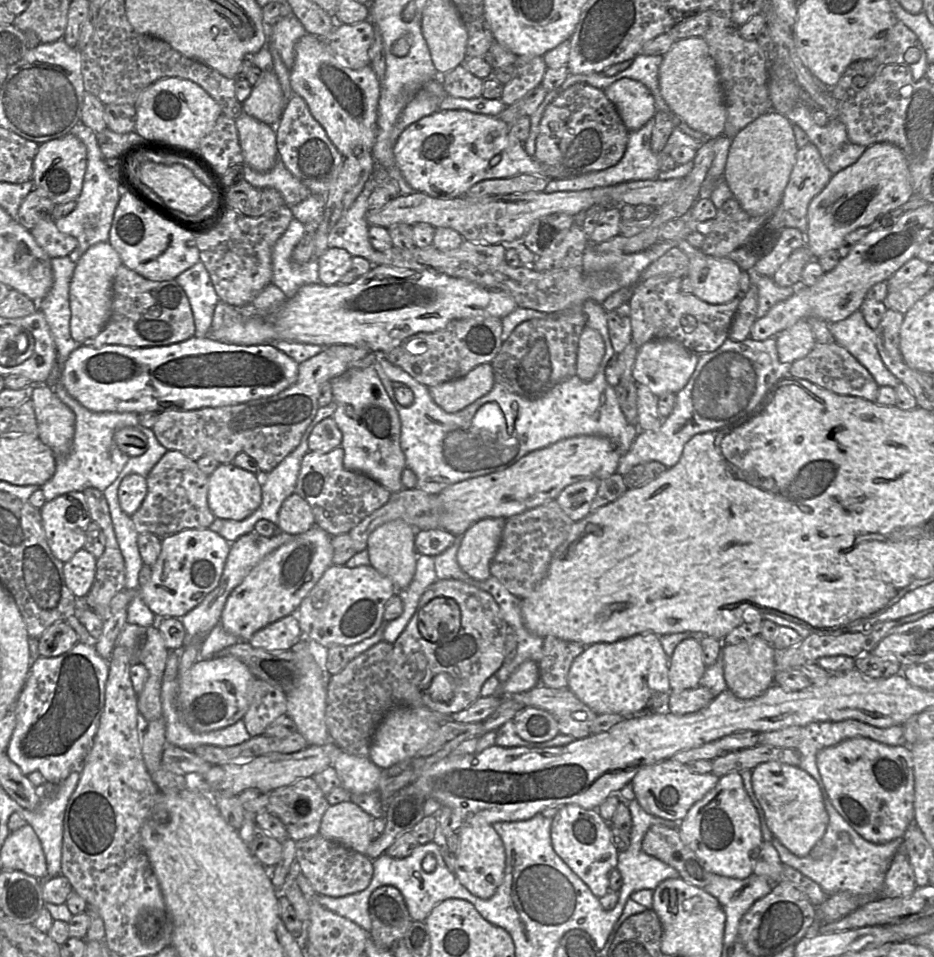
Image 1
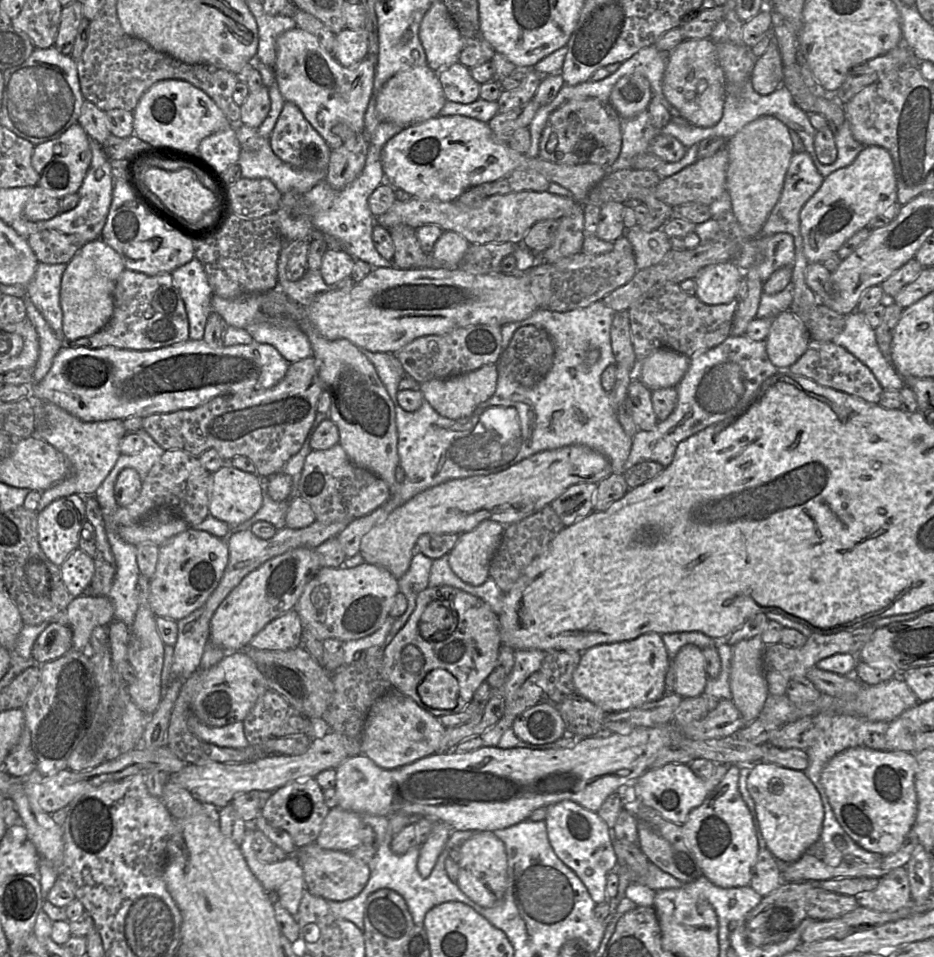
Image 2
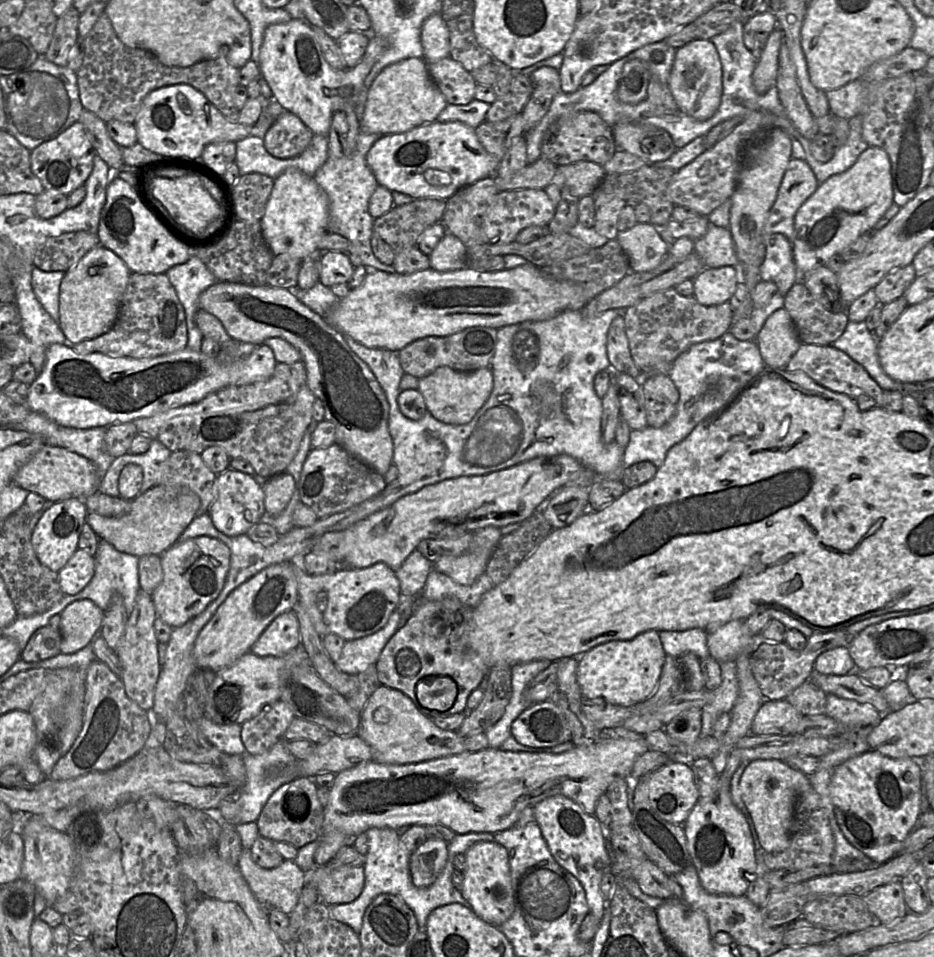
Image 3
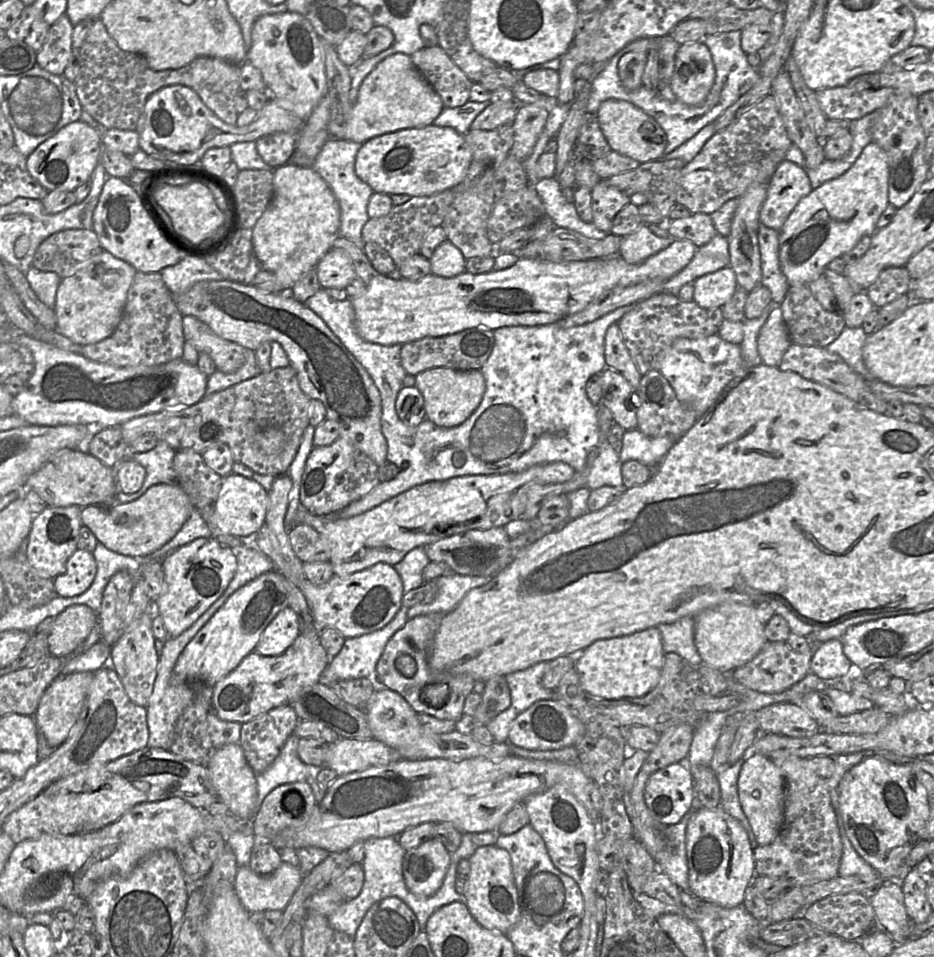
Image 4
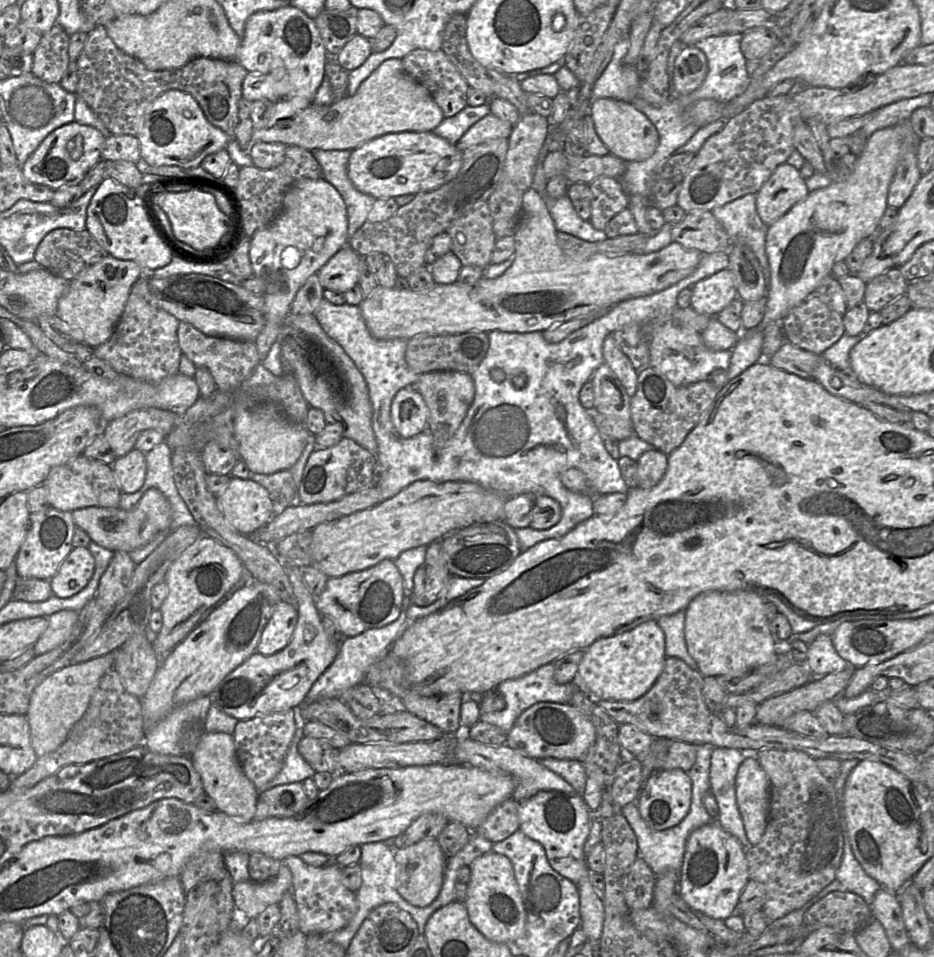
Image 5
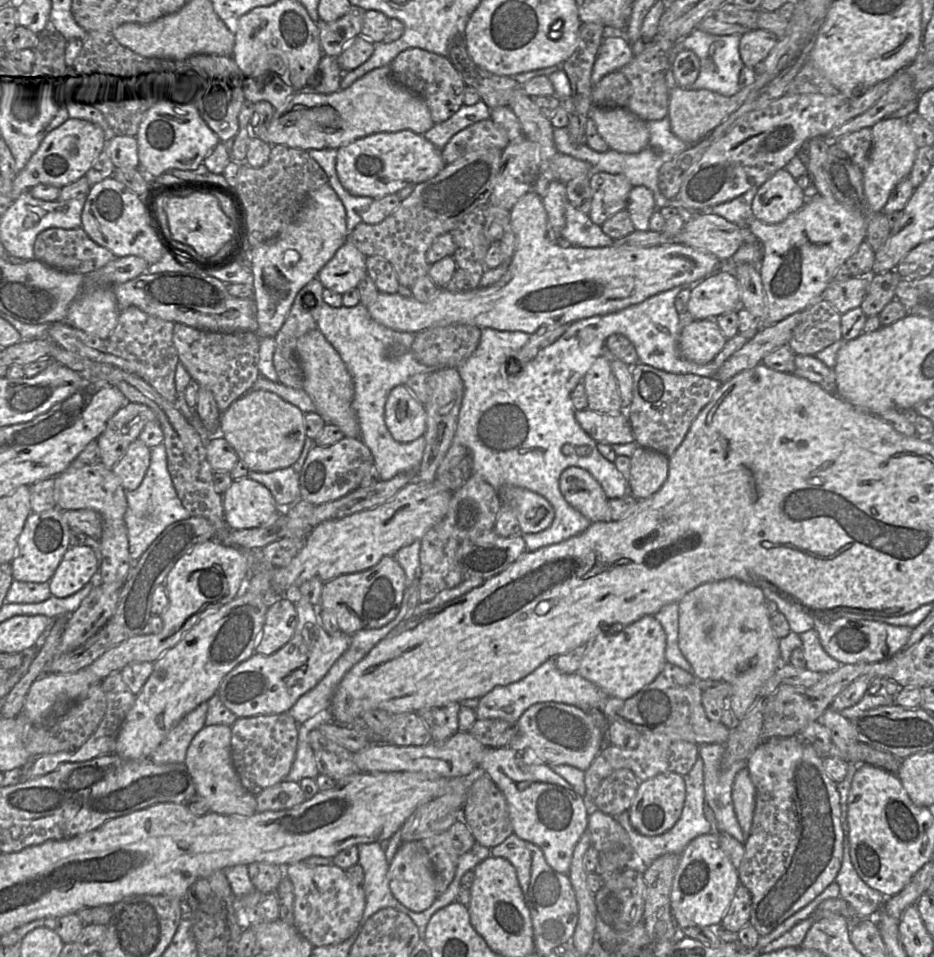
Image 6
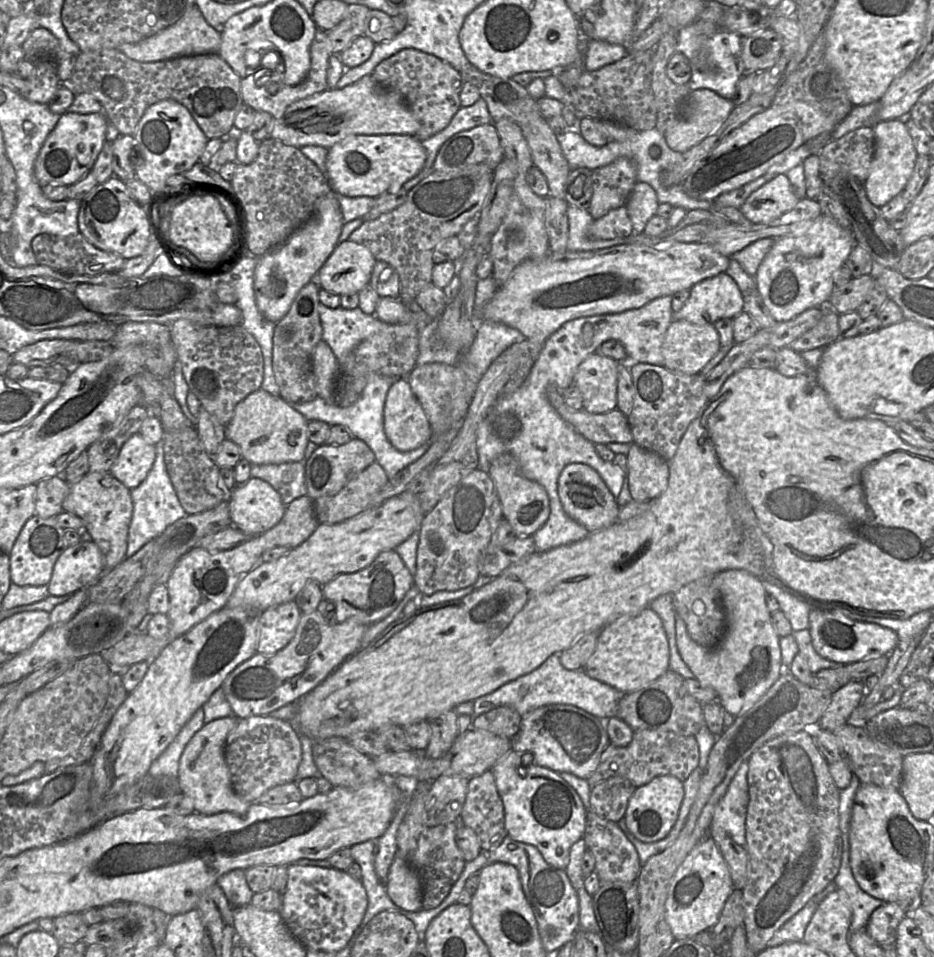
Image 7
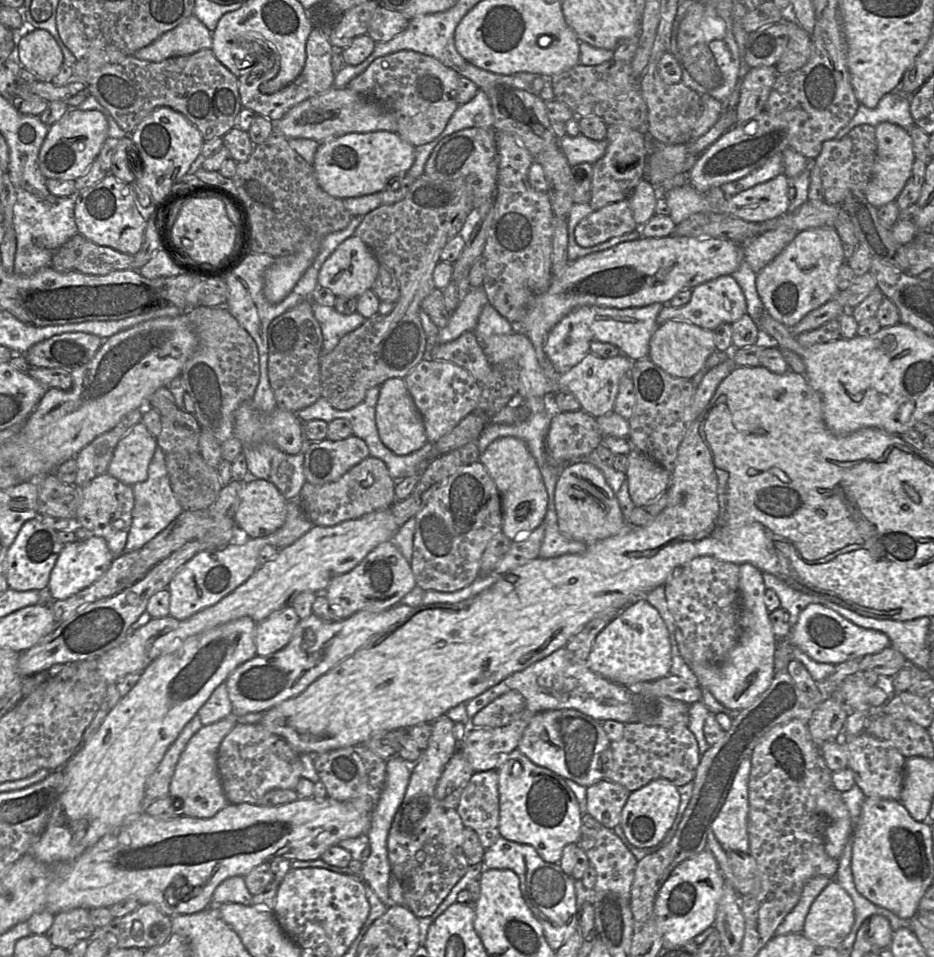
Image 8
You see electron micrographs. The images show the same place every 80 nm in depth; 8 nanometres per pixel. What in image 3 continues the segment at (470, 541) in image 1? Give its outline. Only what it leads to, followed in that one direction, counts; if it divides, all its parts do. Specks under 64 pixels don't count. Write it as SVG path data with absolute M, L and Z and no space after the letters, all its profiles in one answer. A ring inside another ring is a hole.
M488 526L473 533L469 549L460 556L445 556L433 563L433 568L456 583L472 585L485 573L488 562L502 534L500 528Z

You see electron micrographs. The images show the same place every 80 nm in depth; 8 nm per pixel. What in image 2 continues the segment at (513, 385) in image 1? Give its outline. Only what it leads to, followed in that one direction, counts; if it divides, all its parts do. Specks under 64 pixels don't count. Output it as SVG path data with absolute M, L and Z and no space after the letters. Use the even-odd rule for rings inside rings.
M527 325L514 332L496 367L515 382L531 387L544 378L553 360L554 346L548 333Z

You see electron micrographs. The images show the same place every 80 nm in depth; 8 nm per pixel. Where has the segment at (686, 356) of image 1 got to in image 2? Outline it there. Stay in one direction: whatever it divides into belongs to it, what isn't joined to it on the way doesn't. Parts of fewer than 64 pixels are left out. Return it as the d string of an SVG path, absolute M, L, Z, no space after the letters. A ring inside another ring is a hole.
M661 348L637 365L636 379L649 390L675 387L689 368L690 357Z

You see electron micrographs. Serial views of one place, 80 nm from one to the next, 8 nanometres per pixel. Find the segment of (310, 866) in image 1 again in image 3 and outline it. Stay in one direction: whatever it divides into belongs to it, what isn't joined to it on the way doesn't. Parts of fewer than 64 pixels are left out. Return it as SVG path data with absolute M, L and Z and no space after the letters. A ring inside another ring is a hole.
M335 860L315 865L305 874L307 883L315 887L320 901L328 906L353 902L365 884L363 866L340 865Z

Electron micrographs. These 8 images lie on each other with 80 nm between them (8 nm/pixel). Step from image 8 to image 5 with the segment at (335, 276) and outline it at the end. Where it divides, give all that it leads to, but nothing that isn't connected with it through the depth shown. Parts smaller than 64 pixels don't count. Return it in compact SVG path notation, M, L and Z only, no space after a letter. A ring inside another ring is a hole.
M349 245L342 247L317 275L324 289L345 293L359 282L361 256Z

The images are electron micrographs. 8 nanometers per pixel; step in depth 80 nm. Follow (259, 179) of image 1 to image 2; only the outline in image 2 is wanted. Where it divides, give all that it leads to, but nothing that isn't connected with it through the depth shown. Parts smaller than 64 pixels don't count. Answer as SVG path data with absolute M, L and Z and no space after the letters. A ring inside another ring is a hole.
M269 139L264 140L263 146L258 151L241 149L237 164L241 168L242 178L269 179L282 194L295 192L305 195L324 180L327 174L327 171L295 169L284 163L273 153Z

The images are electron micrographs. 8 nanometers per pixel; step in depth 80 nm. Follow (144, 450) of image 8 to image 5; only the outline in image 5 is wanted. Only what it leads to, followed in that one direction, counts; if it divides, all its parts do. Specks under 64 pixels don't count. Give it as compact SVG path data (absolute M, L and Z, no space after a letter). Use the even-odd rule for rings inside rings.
M134 448L112 465L120 489L125 494L137 492L145 481L147 464L145 453Z

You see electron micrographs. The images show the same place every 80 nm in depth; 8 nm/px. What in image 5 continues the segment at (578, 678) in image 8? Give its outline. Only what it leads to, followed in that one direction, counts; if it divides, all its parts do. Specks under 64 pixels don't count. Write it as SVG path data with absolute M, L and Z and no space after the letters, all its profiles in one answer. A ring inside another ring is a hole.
M547 663L520 678L501 682L497 685L496 689L505 699L505 708L500 711L481 714L480 721L497 726L505 733L508 733L520 714L536 703L552 702L568 704L574 694L574 681L566 684L559 684L555 681L554 674L554 663Z

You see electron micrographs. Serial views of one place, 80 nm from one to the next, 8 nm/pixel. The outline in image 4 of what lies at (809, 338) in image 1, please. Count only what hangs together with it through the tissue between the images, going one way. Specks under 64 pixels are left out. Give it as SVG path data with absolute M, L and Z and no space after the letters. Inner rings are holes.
M776 307L760 329L757 347L762 364L779 367L782 357L792 344L783 320L782 310Z

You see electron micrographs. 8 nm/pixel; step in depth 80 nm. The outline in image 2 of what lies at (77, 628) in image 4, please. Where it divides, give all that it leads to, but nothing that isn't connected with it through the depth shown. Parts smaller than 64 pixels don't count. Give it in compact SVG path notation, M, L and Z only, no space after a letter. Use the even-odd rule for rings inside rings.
M81 595L73 597L66 608L72 632L72 649L91 648L90 637L97 626L107 627L114 620L114 606L108 596Z

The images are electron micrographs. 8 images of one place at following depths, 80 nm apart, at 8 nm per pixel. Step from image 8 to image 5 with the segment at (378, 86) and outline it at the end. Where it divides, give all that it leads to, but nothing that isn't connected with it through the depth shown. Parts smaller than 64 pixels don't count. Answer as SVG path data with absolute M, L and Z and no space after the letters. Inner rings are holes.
M416 49L402 58L404 71L428 89L444 118L452 117L467 106L468 84L457 68L441 50Z

